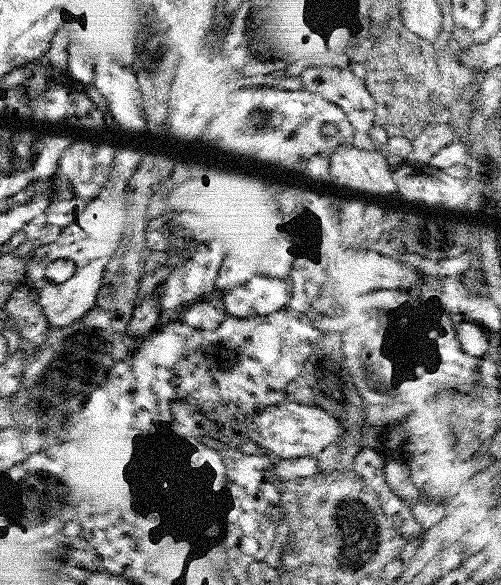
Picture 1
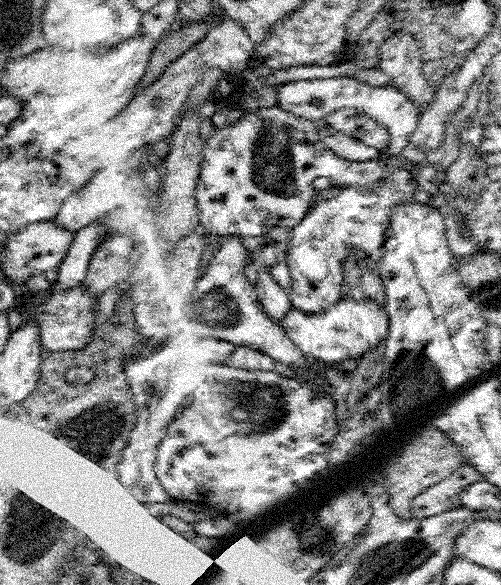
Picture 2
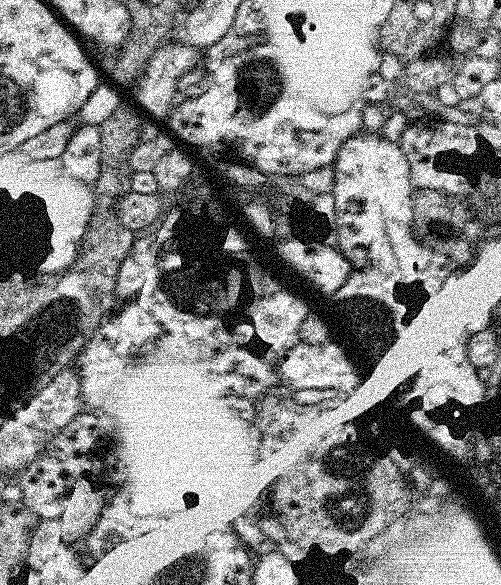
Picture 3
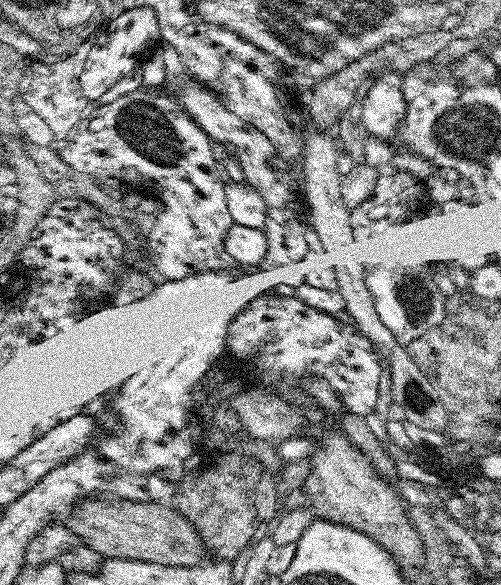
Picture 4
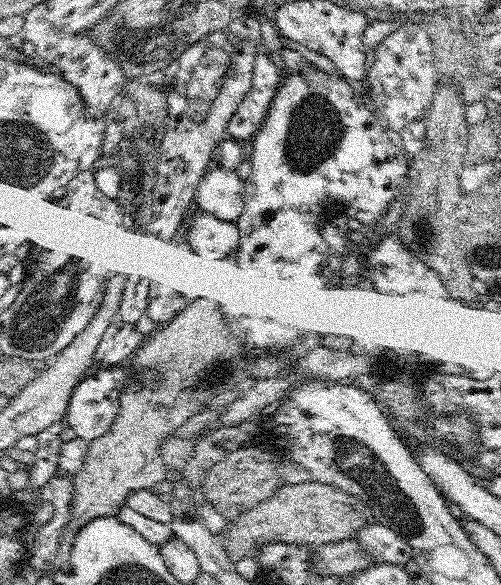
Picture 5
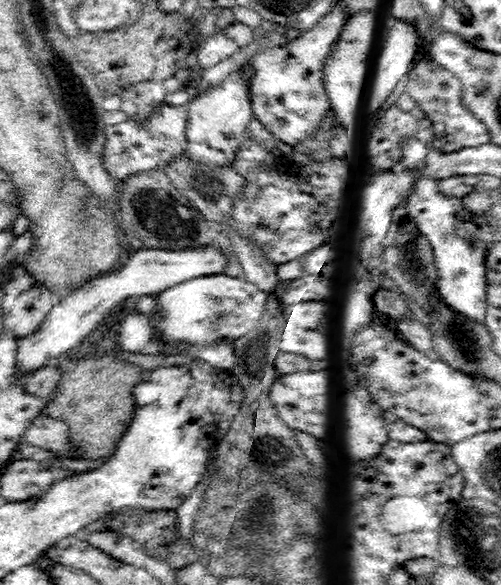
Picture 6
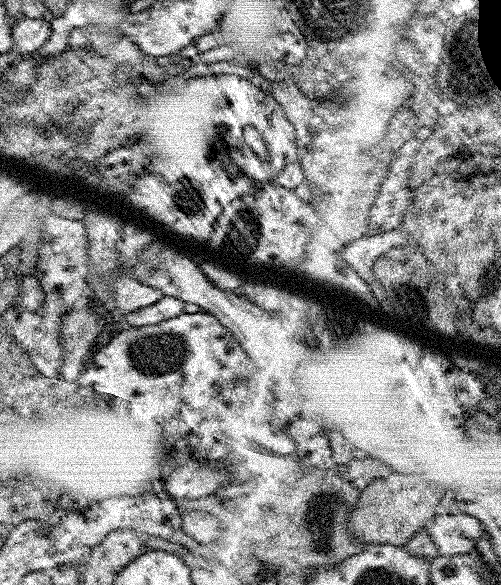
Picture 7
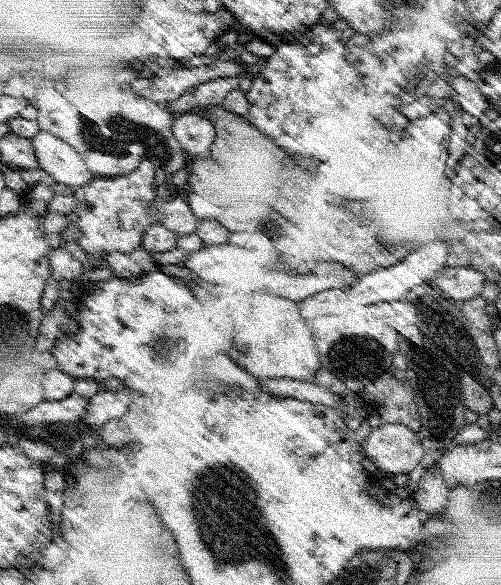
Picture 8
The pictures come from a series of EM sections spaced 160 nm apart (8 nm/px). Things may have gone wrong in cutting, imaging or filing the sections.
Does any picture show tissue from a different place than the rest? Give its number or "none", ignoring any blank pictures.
8

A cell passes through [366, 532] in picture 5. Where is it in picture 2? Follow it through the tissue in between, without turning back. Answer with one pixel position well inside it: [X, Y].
[485, 496]

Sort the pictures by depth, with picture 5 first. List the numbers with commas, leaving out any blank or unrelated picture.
5, 4, 7, 2, 3, 1, 6

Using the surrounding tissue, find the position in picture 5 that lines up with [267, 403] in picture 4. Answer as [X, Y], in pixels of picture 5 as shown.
[192, 425]

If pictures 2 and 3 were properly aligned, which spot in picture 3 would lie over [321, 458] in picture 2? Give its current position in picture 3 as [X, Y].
[293, 350]

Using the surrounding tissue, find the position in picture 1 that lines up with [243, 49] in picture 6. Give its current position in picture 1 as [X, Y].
[316, 95]

